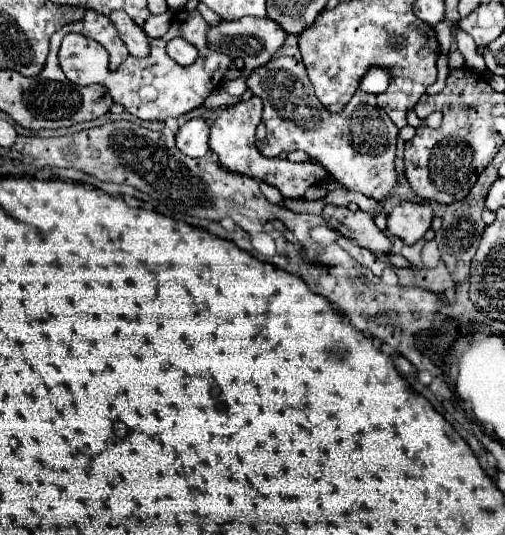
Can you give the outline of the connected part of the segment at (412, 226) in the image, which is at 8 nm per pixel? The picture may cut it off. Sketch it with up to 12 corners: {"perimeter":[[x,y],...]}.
{"perimeter":[[401,202],[387,230],[415,244],[431,228],[429,204]]}

